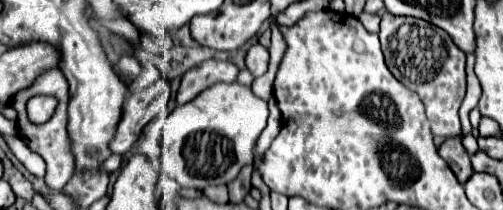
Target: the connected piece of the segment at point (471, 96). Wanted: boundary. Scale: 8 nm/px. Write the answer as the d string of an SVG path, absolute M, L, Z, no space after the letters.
M468 54L468 58L466 58L466 74L468 74L468 90L466 90L466 98L464 98L462 106L460 106L462 134L472 132L472 126L470 126L470 120L468 120L468 112L478 106L478 100L480 100L480 94L482 94L480 82L478 82L478 78L474 74L474 54Z

